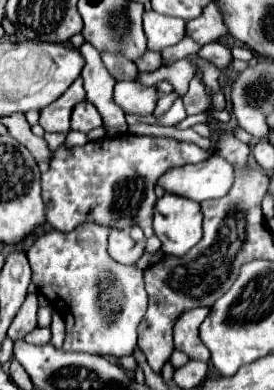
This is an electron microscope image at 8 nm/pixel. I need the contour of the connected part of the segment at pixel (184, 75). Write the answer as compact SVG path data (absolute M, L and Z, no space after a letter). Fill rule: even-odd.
M180 59L172 65L160 65L156 71L150 73L138 71L138 81L142 85L156 85L158 81L168 81L174 87L174 93L184 97L192 75L194 75L194 67L190 65L190 59Z

